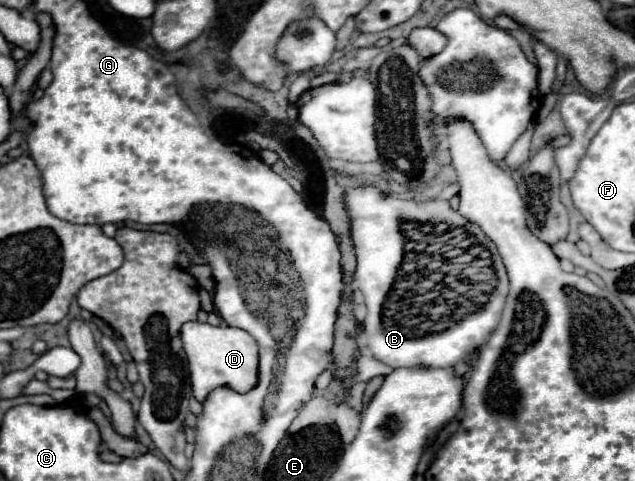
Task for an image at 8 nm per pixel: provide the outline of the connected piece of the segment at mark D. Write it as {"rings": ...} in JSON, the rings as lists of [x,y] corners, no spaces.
{"rings":[[[187,322],[181,328],[181,340],[189,360],[193,396],[199,402],[205,402],[207,394],[217,388],[229,388],[233,392],[247,394],[247,390],[253,390],[255,382],[259,382],[259,344],[245,330]]]}

